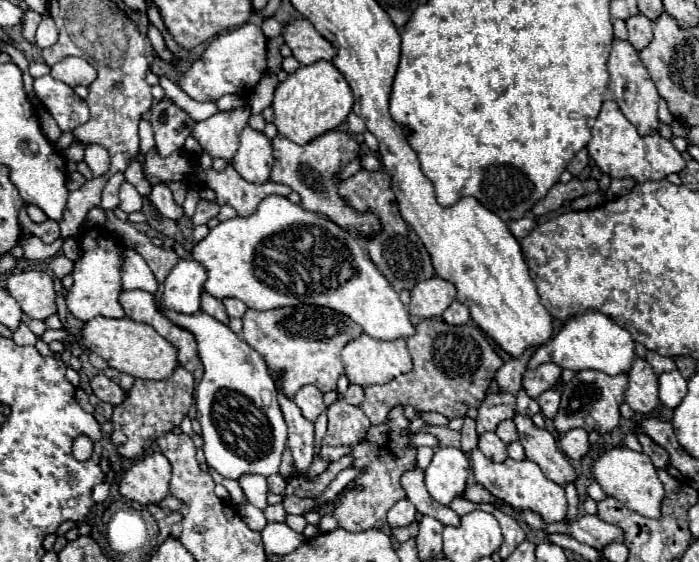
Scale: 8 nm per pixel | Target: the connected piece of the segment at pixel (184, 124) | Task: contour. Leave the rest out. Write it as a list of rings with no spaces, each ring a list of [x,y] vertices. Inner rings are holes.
[[[162,99],[150,109],[150,125],[156,135],[156,151],[160,157],[168,157],[184,147],[186,137],[192,133],[194,119],[190,119],[170,99]]]

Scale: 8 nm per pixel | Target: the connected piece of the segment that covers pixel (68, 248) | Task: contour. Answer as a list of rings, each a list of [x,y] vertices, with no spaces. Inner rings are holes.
[[[66,239],[64,245],[62,245],[62,253],[64,253],[68,259],[76,261],[76,259],[80,257],[80,245],[78,245],[78,239]]]

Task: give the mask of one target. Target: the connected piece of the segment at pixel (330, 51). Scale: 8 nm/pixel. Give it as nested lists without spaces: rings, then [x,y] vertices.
[[[296,19],[284,25],[282,31],[284,43],[292,49],[292,55],[298,59],[300,65],[312,65],[320,59],[332,61],[336,49],[328,43],[308,19]]]

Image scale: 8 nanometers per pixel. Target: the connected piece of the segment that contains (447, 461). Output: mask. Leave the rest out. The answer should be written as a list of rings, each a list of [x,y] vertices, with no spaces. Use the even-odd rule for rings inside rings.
[[[438,447],[426,473],[428,493],[442,505],[450,505],[466,489],[470,463],[468,457],[454,447]]]

